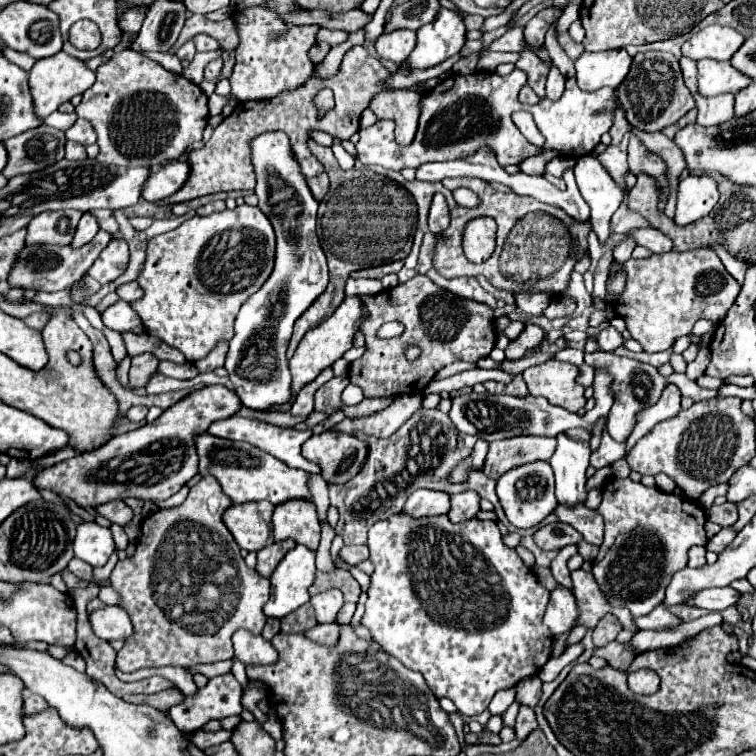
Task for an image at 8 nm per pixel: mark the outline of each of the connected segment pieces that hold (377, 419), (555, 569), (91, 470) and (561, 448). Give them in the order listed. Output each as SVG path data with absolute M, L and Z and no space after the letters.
M404 394L400 398L394 398L392 404L376 414L370 416L360 416L360 418L344 418L340 424L336 424L332 430L346 432L346 434L356 434L364 432L368 436L376 438L390 438L402 422L406 422L416 410L422 408L422 394Z
M566 546L566 548L562 548L562 550L558 552L558 556L552 560L552 566L550 566L550 570L552 570L556 582L558 582L558 584L564 584L566 588L570 588L570 570L568 570L566 562L568 562L568 558L574 556L576 552L578 552L578 546Z
M226 386L200 388L166 408L154 422L114 436L110 442L90 452L80 452L70 460L40 470L34 478L34 486L38 490L52 490L54 494L70 498L80 508L96 508L100 504L126 498L150 502L166 500L198 474L198 454L194 450L192 436L208 430L214 420L230 418L240 406L236 392Z
M564 432L556 436L556 452L550 466L556 476L556 498L562 504L574 506L586 500L586 468L590 458L590 444L568 438Z

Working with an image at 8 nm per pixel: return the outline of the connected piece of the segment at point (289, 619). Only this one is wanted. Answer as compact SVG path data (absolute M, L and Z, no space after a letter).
M310 602L286 614L280 622L282 622L282 632L300 632L300 634L304 634L306 630L312 630L317 625L314 608Z

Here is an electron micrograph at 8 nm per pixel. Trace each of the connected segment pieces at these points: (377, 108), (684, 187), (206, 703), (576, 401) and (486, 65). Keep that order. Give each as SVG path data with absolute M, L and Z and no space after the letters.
M384 90L370 102L370 110L378 118L392 118L396 122L395 138L400 146L408 146L414 140L418 114L420 114L420 94L414 90Z
M690 174L680 180L678 204L676 204L676 224L686 226L710 214L718 202L716 182L706 174Z
M232 674L214 676L198 690L196 698L186 698L186 704L176 704L168 710L178 730L198 730L208 720L222 720L242 712L242 688Z
M548 360L522 372L530 394L540 394L548 402L562 406L570 412L584 408L584 388L576 382L578 368L574 364Z
M485 52L477 64L477 71L494 72L498 65L502 63L515 64L519 57L519 53L515 52Z

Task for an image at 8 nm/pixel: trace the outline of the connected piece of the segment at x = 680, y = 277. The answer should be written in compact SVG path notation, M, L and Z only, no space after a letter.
M698 248L698 250L686 250L686 252L666 252L666 254L652 254L644 260L628 260L622 264L628 282L626 290L612 300L618 316L624 318L630 334L634 340L642 344L646 352L662 352L672 348L674 340L678 336L686 336L692 330L692 324L698 318L708 318L712 322L720 322L734 300L740 294L740 284L728 274L728 270L722 266L720 258L710 248Z

